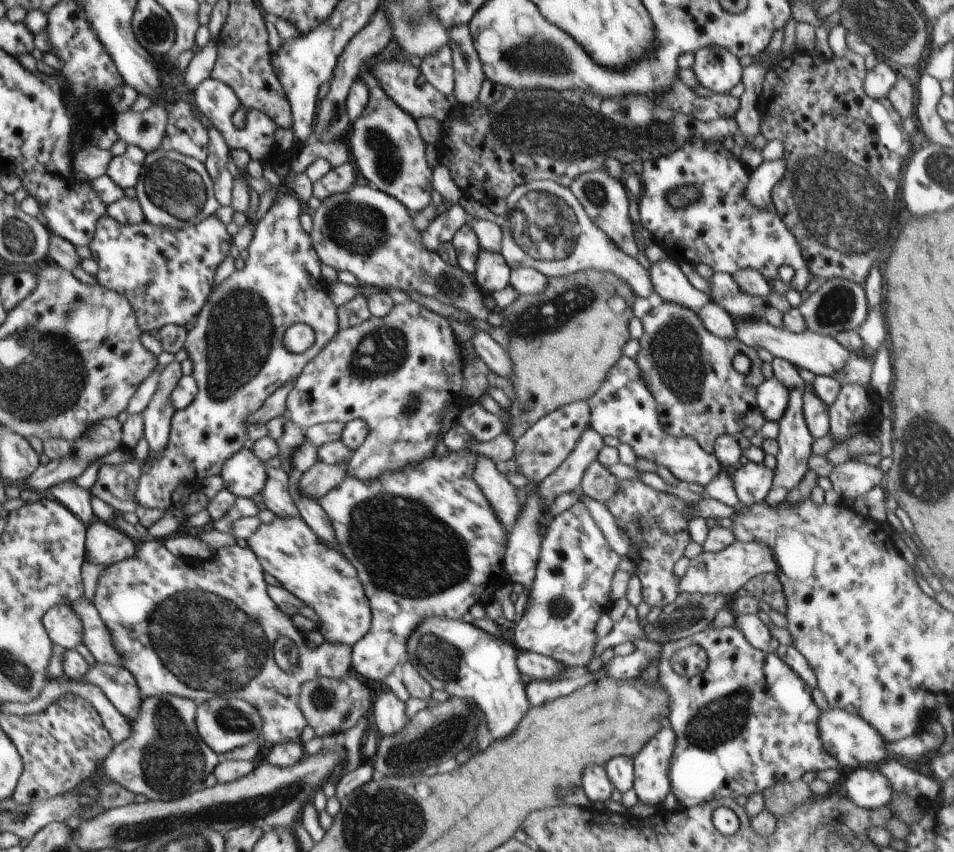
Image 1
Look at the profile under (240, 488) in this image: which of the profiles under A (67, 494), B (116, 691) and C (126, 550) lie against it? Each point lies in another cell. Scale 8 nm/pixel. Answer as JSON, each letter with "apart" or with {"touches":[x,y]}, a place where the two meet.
{"A":"apart","B":"apart","C":"apart"}

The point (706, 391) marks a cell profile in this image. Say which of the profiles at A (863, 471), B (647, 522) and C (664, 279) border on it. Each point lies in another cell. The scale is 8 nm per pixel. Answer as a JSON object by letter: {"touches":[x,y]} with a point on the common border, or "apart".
{"A":"apart","B":"apart","C":{"touches":[681,305]}}

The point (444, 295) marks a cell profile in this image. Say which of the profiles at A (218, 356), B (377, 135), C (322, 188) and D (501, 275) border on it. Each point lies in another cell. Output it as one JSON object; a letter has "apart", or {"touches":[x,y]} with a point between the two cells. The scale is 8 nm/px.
{"A":{"touches":[314,249]},"B":{"touches":[388,195]},"C":{"touches":[340,191]},"D":{"touches":[479,288]}}

